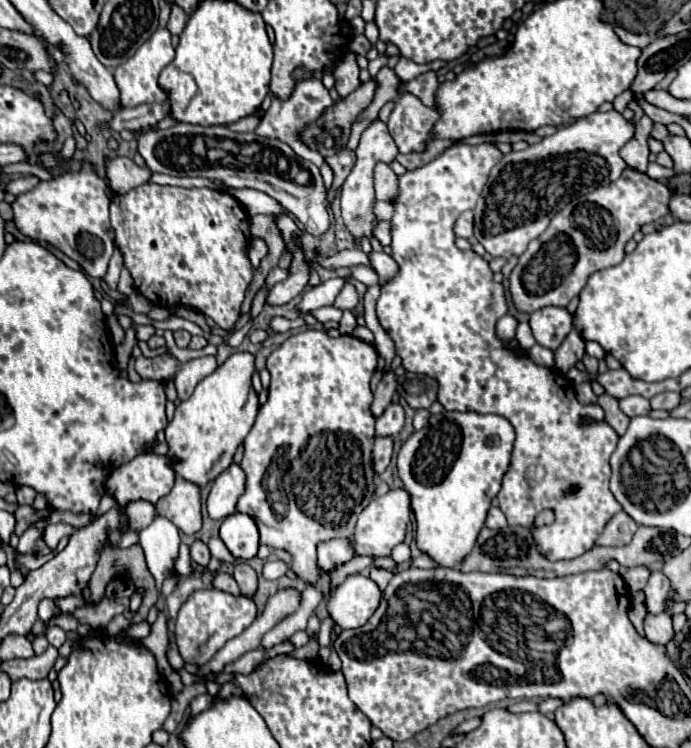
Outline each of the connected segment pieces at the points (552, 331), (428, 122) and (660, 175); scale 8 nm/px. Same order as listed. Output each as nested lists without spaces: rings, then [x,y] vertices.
[[[544,307],[530,315],[530,327],[538,345],[552,351],[560,347],[564,337],[572,331],[572,315],[566,307]]]
[[[400,91],[394,97],[394,111],[388,119],[388,129],[398,151],[424,151],[438,117],[438,111],[426,107],[416,95]]]
[[[650,163],[646,173],[648,173],[652,179],[658,179],[658,181],[662,181],[662,179],[670,179],[670,177],[674,175],[674,171],[672,171],[672,169],[666,169],[666,167],[658,165],[658,163]]]

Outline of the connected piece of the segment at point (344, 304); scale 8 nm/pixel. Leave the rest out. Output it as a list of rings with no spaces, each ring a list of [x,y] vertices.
[[[346,283],[344,285],[344,289],[338,293],[338,297],[336,297],[336,301],[334,301],[334,305],[332,307],[336,307],[336,309],[354,309],[356,307],[356,303],[358,303],[358,293],[356,293],[356,289],[354,289],[354,285],[350,285],[350,283]]]

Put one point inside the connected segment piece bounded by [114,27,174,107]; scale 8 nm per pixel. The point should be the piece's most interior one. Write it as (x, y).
(138, 80)

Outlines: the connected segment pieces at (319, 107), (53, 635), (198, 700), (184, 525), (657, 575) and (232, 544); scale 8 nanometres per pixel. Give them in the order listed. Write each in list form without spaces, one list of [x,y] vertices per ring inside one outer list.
[[[312,77],[312,79],[304,79],[304,81],[296,83],[294,95],[292,95],[288,101],[282,101],[282,99],[276,99],[276,97],[272,99],[270,109],[262,115],[260,125],[256,127],[254,133],[260,135],[260,137],[280,139],[280,141],[288,143],[298,155],[302,155],[302,153],[306,151],[306,147],[304,147],[304,143],[298,141],[298,131],[302,131],[308,123],[316,121],[316,119],[324,113],[324,109],[330,107],[332,103],[334,103],[334,101],[332,101],[328,89],[322,85],[322,81],[318,81],[318,79],[314,79],[314,77]]]
[[[48,625],[44,635],[46,635],[46,639],[50,641],[50,645],[54,645],[56,649],[66,641],[66,633],[64,633],[64,629],[60,629],[58,625]]]
[[[198,695],[198,697],[194,697],[192,703],[190,703],[190,717],[196,717],[196,713],[202,713],[210,705],[212,705],[212,697],[210,695]]]
[[[176,477],[172,491],[156,503],[156,513],[170,519],[180,531],[192,535],[202,529],[200,513],[200,487]]]
[[[652,571],[648,585],[644,587],[644,593],[646,593],[646,609],[650,613],[662,613],[670,593],[668,577],[664,577],[662,571]]]
[[[232,513],[222,521],[220,539],[238,561],[252,559],[258,551],[256,523],[244,513]]]

